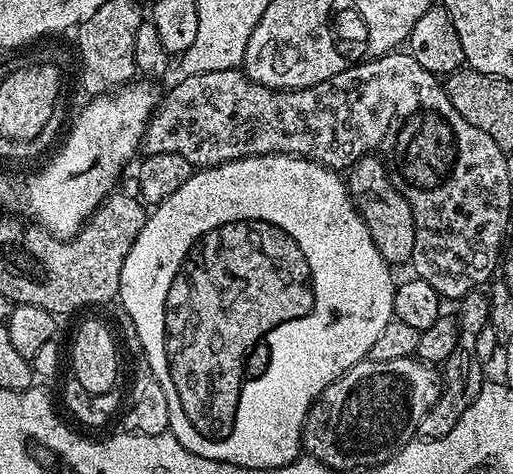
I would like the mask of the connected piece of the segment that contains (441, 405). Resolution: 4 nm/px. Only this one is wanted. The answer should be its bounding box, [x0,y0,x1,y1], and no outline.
[417,291,489,441]

